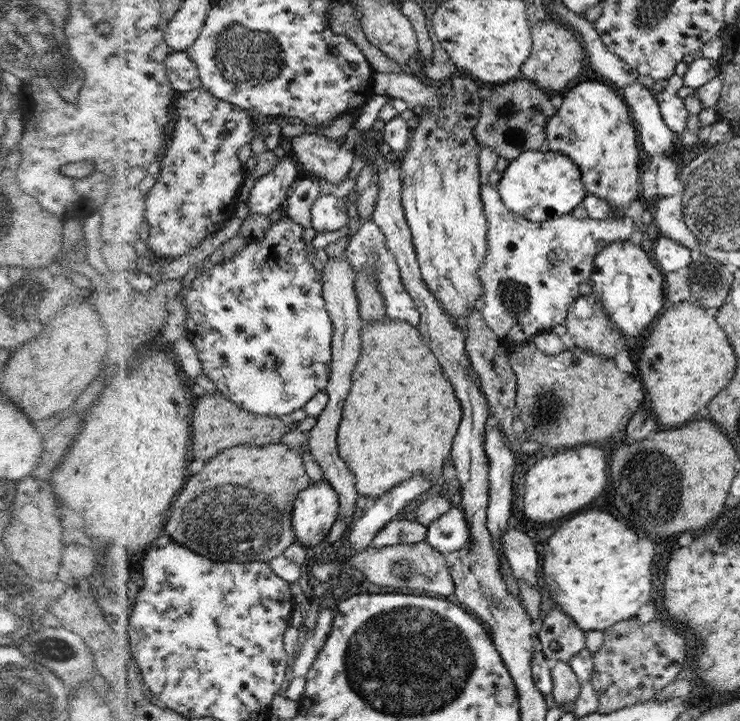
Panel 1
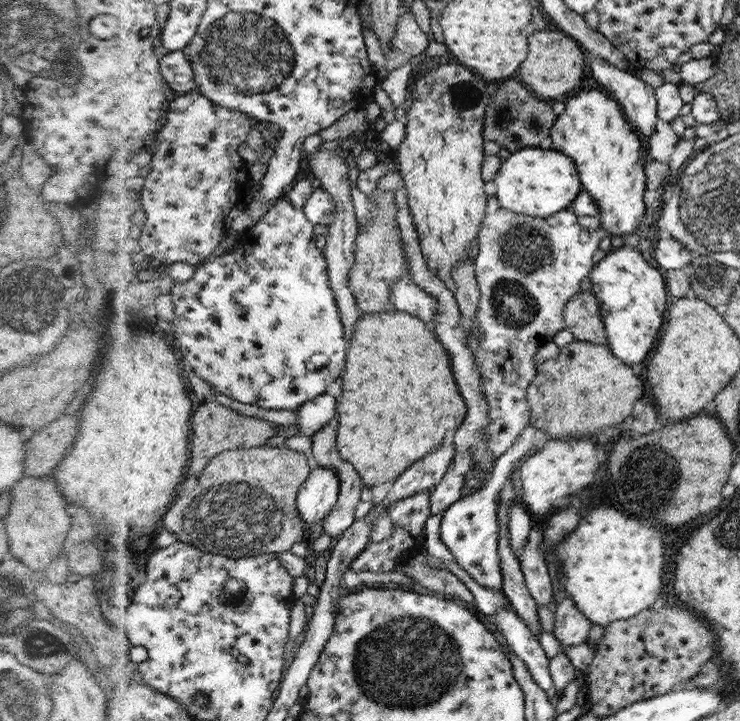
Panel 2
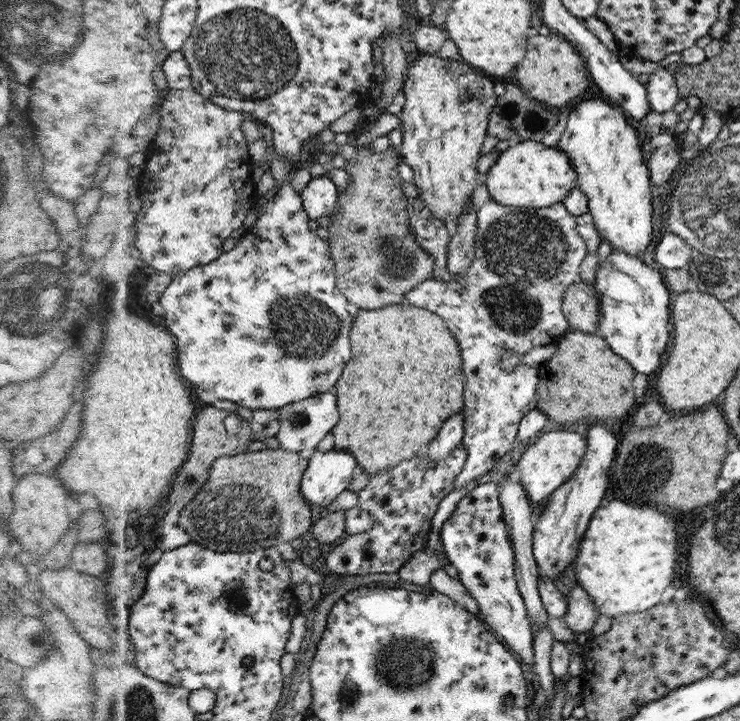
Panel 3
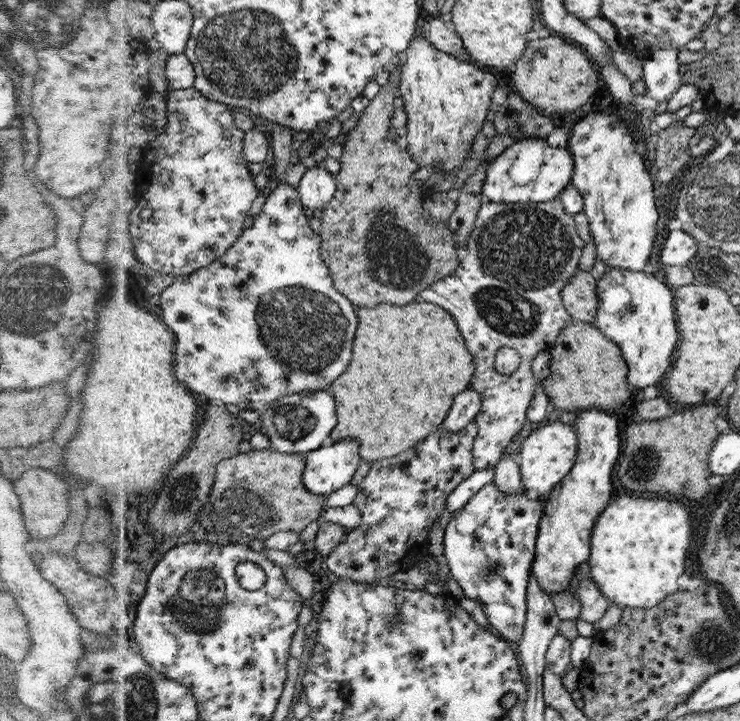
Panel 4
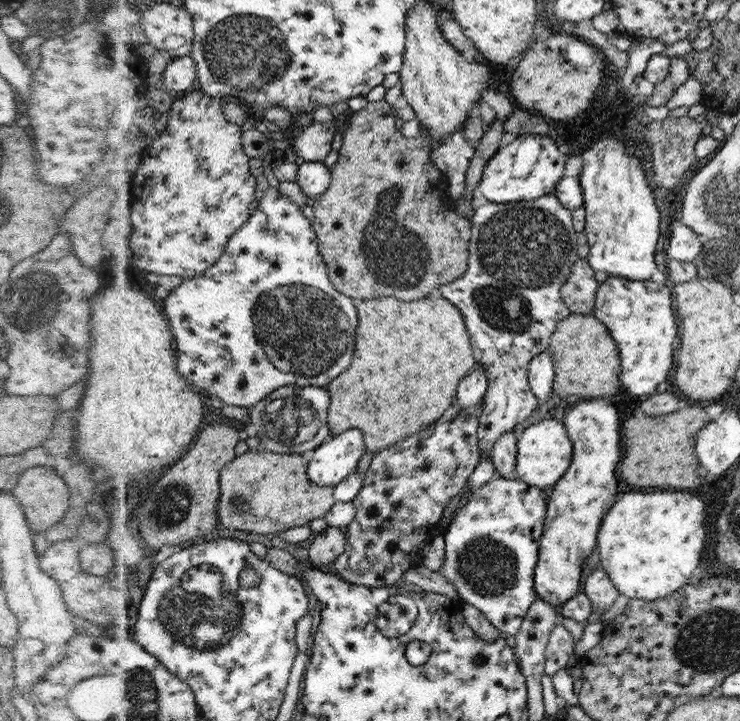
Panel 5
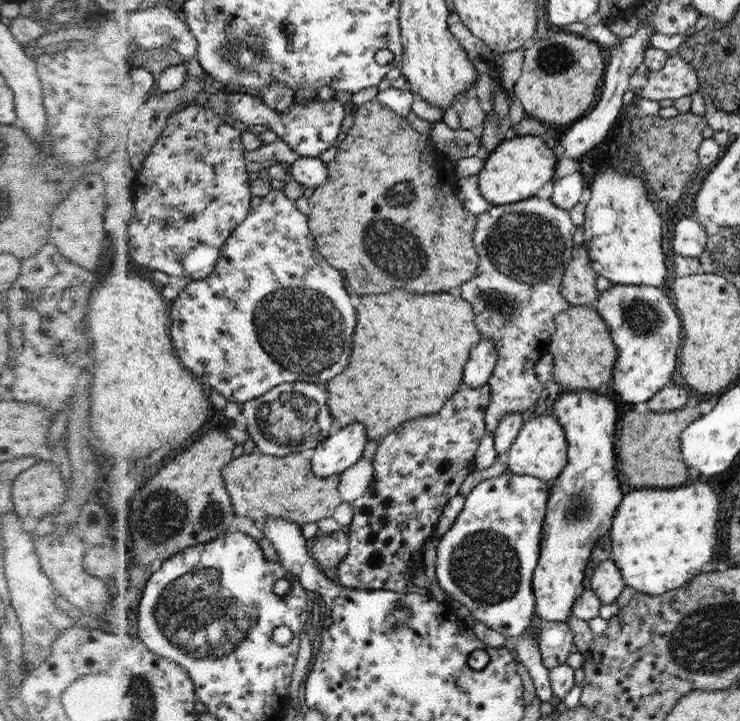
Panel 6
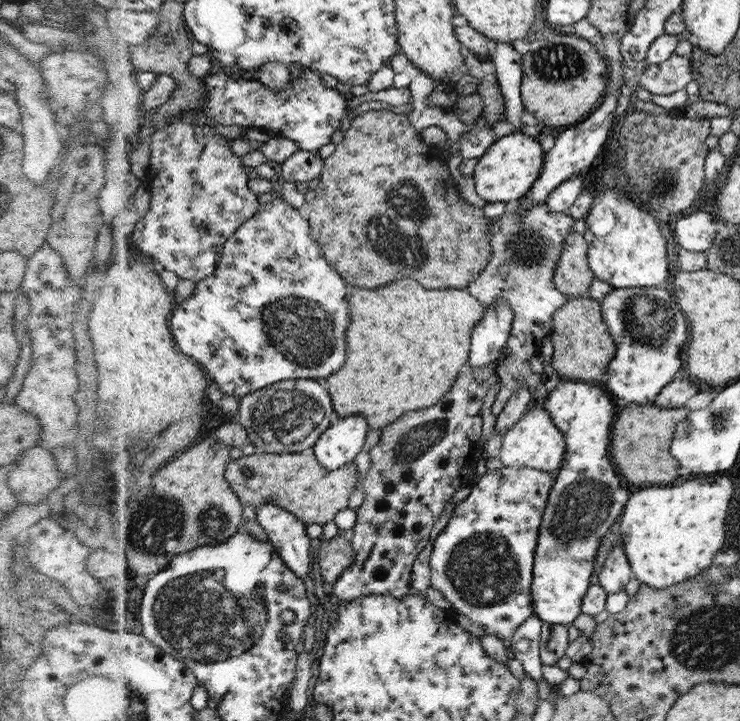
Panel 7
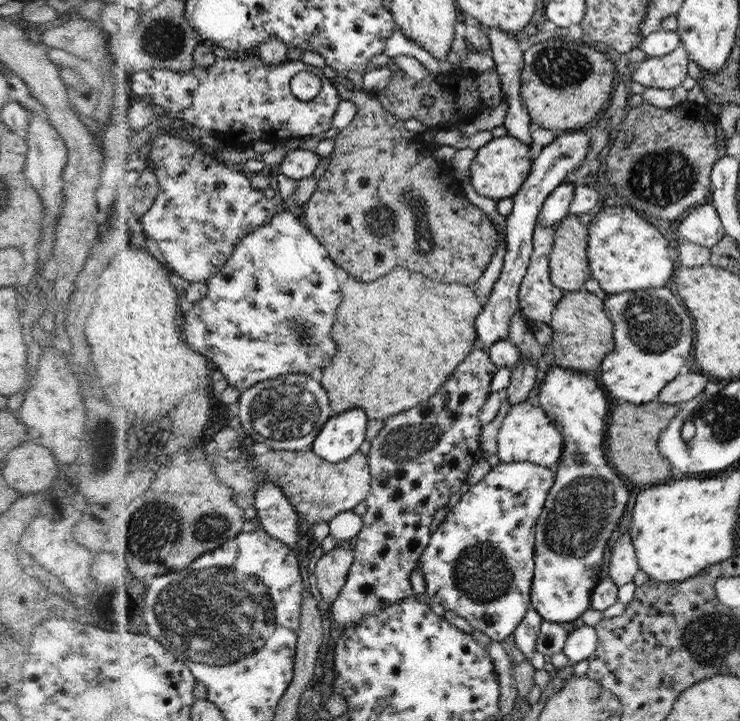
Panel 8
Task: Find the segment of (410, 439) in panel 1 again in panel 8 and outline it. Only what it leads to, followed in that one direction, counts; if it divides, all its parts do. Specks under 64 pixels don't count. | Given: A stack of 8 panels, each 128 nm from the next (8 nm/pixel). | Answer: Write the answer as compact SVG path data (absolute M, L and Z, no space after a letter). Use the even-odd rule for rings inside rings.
M396 268L372 282L362 282L359 278L349 273L342 274L345 297L343 305L339 308L339 319L336 321L335 331L333 332L336 342L340 342L340 354L336 356L336 360L334 360L330 367L323 370L322 379L323 385L331 395L331 405L334 407L334 413L342 414L347 410L352 410L360 406L360 408L367 411L368 418L372 420L386 420L395 414L403 413L426 402L430 397L439 392L441 386L455 373L461 362L466 360L476 345L476 333L478 332L475 322L478 314L483 312L483 308L480 306L476 294L472 292L472 287L456 282L451 282L450 284L439 282L435 279L428 278L427 275L408 270L407 268Z

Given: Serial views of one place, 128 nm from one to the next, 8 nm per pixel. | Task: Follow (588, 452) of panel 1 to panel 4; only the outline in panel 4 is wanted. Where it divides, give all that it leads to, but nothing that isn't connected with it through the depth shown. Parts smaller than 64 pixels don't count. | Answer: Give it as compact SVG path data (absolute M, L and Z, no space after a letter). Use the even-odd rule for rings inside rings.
M560 422L542 425L540 430L530 434L520 450L520 474L524 490L537 490L539 499L546 500L552 489L571 472L578 460L579 437L576 432Z

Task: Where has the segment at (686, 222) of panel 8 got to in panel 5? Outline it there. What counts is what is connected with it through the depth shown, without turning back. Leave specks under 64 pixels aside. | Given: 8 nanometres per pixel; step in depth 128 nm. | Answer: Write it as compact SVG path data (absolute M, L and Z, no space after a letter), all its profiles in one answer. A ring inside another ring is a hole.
M678 222L672 228L666 254L672 260L679 260L680 262L693 261L700 254L704 241L703 237L696 235L690 227Z

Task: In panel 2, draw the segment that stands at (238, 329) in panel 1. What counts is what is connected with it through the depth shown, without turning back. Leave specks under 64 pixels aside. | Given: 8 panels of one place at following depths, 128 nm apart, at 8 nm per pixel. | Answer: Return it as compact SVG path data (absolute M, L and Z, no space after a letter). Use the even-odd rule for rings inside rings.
M285 197L278 202L270 205L270 211L255 222L251 231L250 239L245 244L240 245L228 254L224 254L213 261L200 265L196 269L194 276L188 281L180 281L173 288L173 299L177 304L178 318L176 319L176 334L182 359L186 369L196 372L205 381L207 381L214 390L224 393L244 404L254 404L268 410L299 410L308 401L326 394L338 378L342 378L346 366L348 366L348 357L350 342L347 339L346 323L343 321L343 315L340 312L339 301L334 291L334 282L331 282L330 262L328 262L326 250L318 248L316 244L316 230L314 223L308 218L305 210L299 208ZM312 354L326 354L330 359L328 366L324 370L316 370L312 367Z

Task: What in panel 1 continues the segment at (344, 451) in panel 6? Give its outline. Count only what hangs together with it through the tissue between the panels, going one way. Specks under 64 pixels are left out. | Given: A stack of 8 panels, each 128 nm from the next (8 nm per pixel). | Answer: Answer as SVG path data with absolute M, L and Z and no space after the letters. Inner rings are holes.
M328 480L314 482L299 494L295 504L294 527L299 543L320 546L339 521L341 496Z

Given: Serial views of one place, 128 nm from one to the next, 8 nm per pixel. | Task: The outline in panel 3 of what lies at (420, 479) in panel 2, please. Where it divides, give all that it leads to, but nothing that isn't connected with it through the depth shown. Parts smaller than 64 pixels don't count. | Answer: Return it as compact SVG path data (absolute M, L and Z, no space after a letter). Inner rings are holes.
M463 410L453 414L446 422L443 422L443 428L439 430L438 436L428 444L423 452L427 458L433 462L441 462L451 452L461 444L465 435L465 416Z

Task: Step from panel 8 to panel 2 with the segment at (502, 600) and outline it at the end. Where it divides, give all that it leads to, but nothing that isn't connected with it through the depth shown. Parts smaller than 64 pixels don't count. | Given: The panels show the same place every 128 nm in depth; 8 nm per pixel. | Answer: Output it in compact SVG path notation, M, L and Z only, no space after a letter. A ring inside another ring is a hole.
M529 424L514 443L502 456L495 459L495 466L484 487L480 487L473 495L466 495L459 501L447 507L441 514L439 526L440 540L452 553L455 561L480 586L504 595L504 572L499 554L499 517L498 508L501 489L509 479L514 463L530 450L532 438L538 434L536 426ZM507 599L507 602L507 608L501 608L496 614L486 616L486 620L501 634L502 640L510 646L512 652L527 663L527 669L535 681L544 690L551 690L554 679L550 673L550 660L530 627L519 616L519 612L512 607L510 600Z

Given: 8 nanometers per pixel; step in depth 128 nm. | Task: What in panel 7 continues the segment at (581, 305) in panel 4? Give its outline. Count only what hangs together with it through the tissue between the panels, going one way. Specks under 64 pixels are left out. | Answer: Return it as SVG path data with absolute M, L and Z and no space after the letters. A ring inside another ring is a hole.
M575 231L569 233L556 267L556 286L568 297L590 296L588 290L592 284L592 272L588 268L590 260L586 260L586 248L590 248L586 241Z

